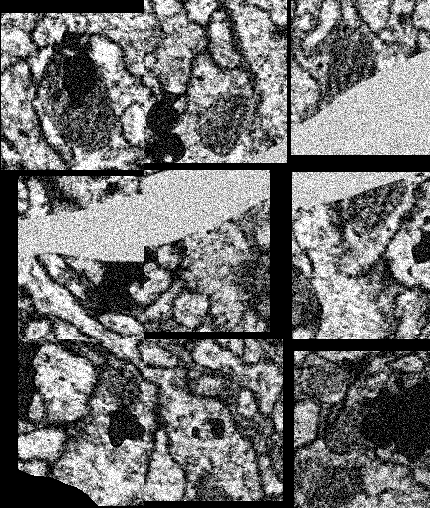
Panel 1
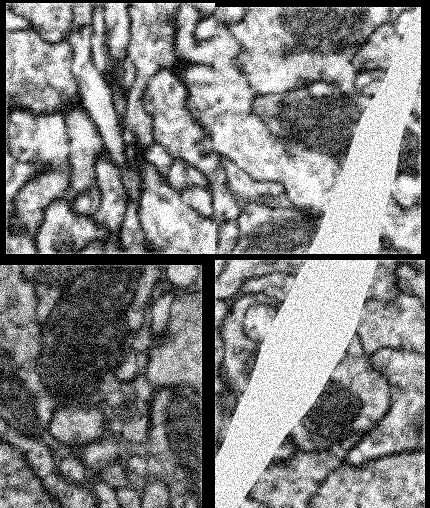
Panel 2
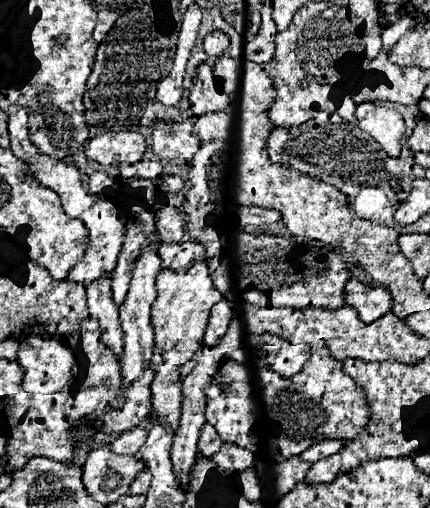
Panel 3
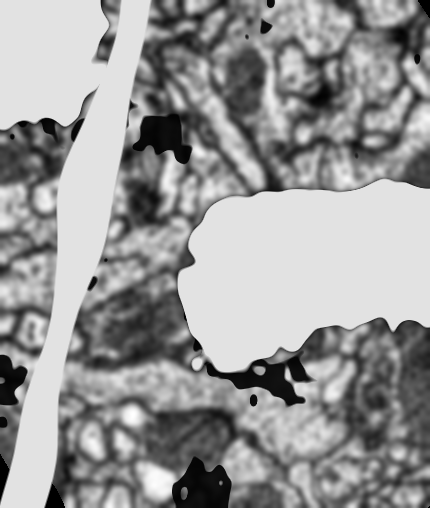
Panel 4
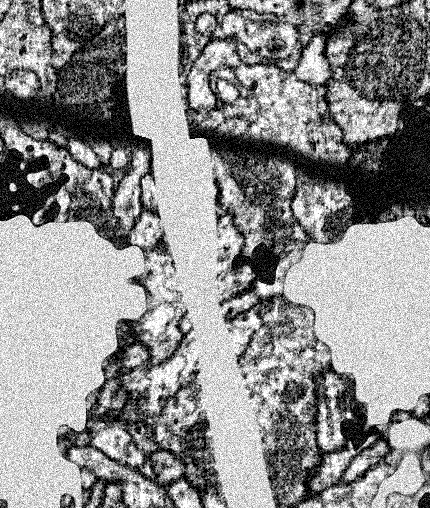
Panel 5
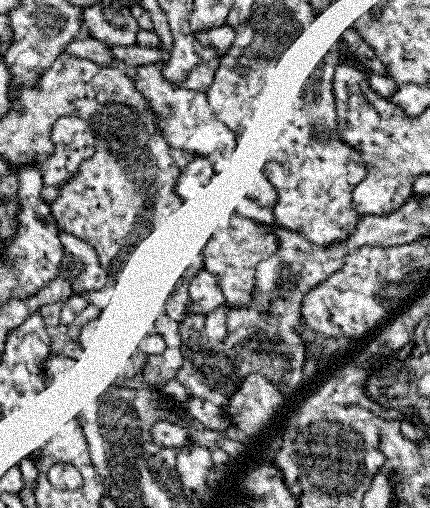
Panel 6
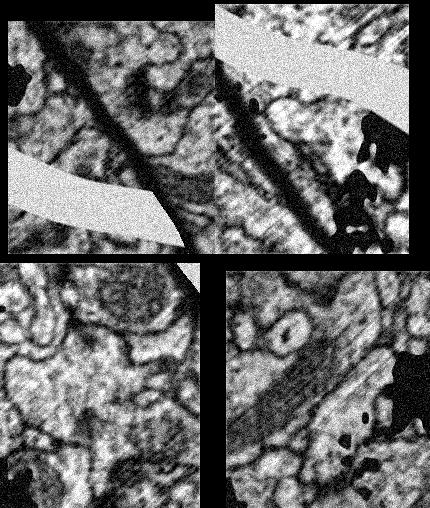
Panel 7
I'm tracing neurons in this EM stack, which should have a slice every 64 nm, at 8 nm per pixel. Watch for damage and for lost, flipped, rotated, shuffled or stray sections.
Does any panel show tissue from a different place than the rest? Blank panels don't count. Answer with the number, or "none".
none

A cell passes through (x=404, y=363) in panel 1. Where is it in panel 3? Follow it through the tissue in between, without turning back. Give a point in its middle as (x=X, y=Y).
(x=206, y=96)

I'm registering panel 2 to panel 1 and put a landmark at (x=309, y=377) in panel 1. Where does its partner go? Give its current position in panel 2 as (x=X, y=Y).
(x=123, y=429)

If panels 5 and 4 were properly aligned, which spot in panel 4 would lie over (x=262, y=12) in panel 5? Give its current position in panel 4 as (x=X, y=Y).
(x=355, y=496)

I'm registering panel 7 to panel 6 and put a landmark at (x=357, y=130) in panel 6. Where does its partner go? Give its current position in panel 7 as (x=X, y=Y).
(x=365, y=41)

